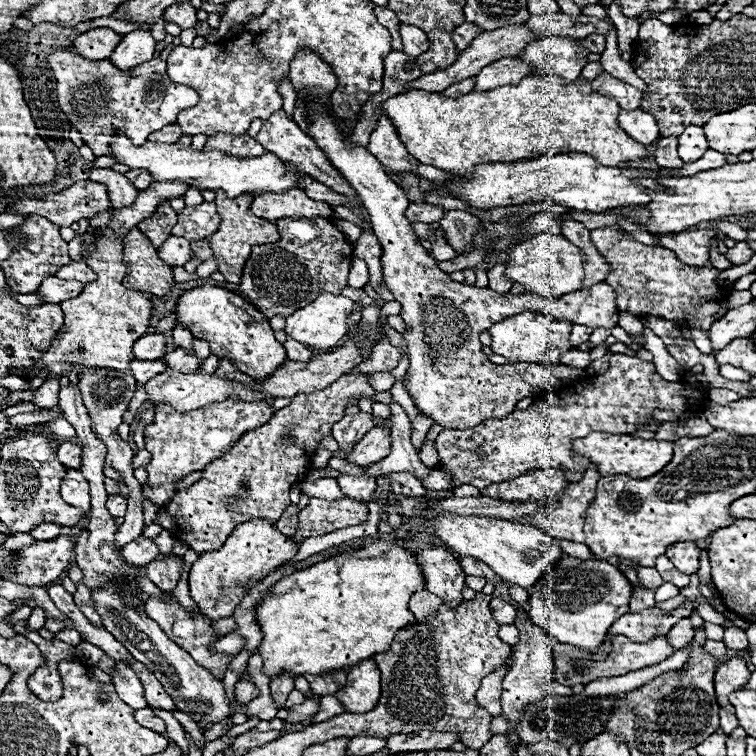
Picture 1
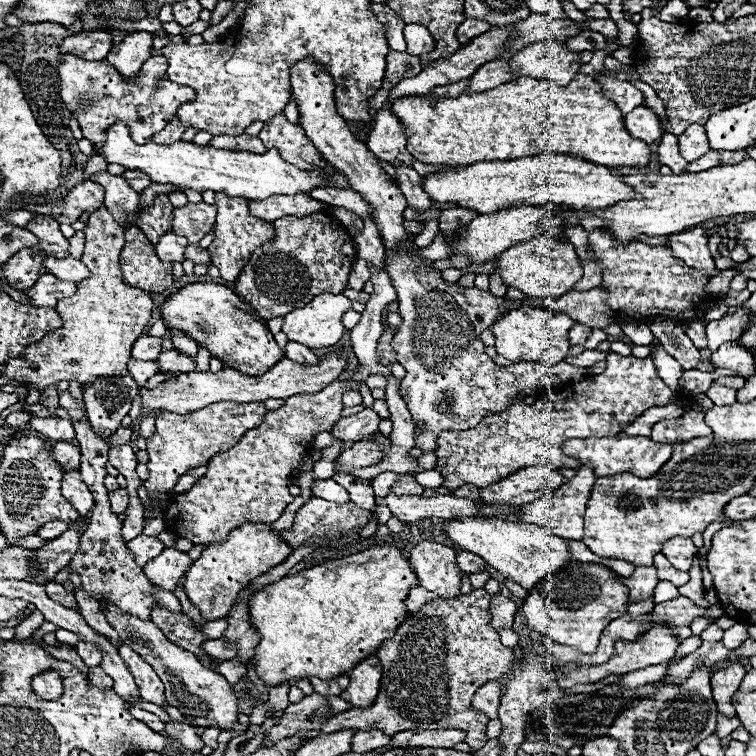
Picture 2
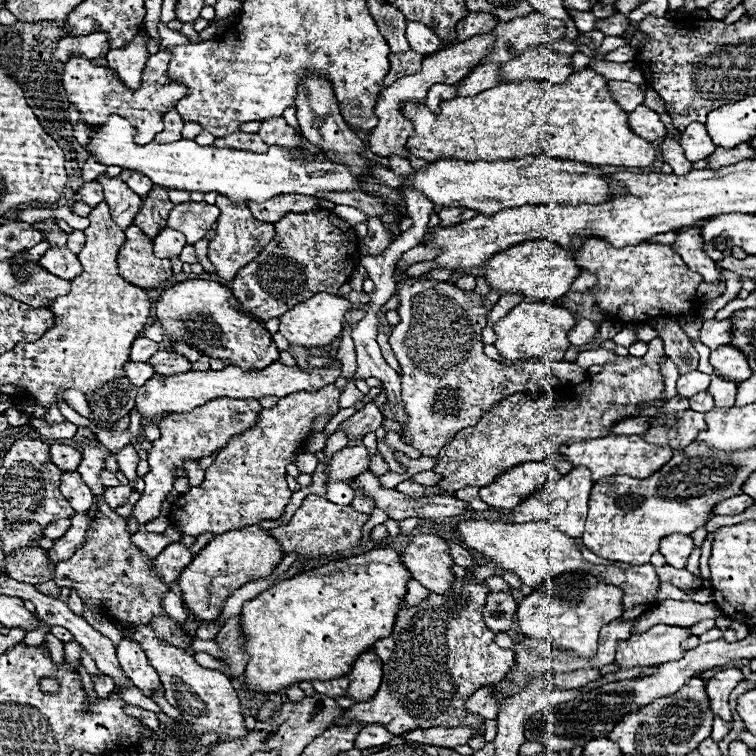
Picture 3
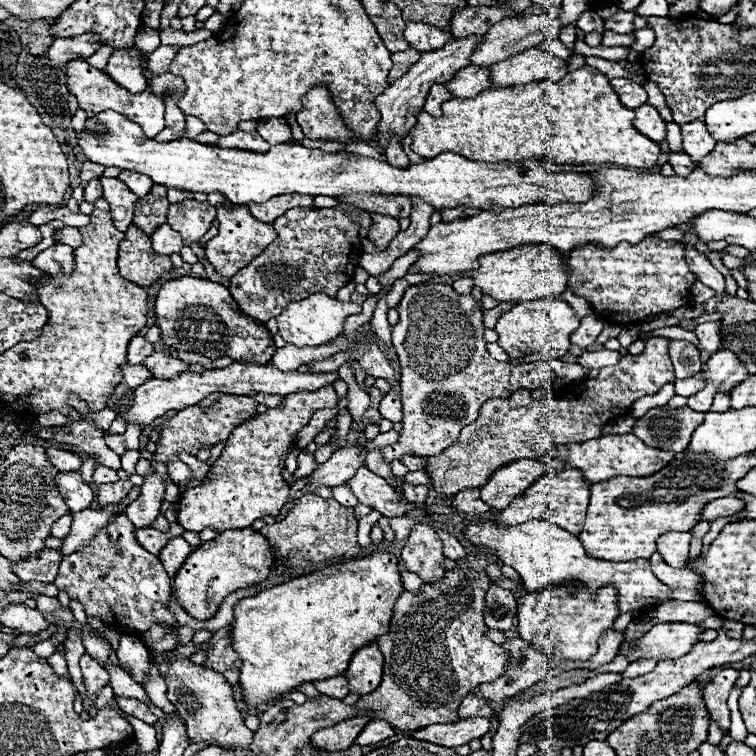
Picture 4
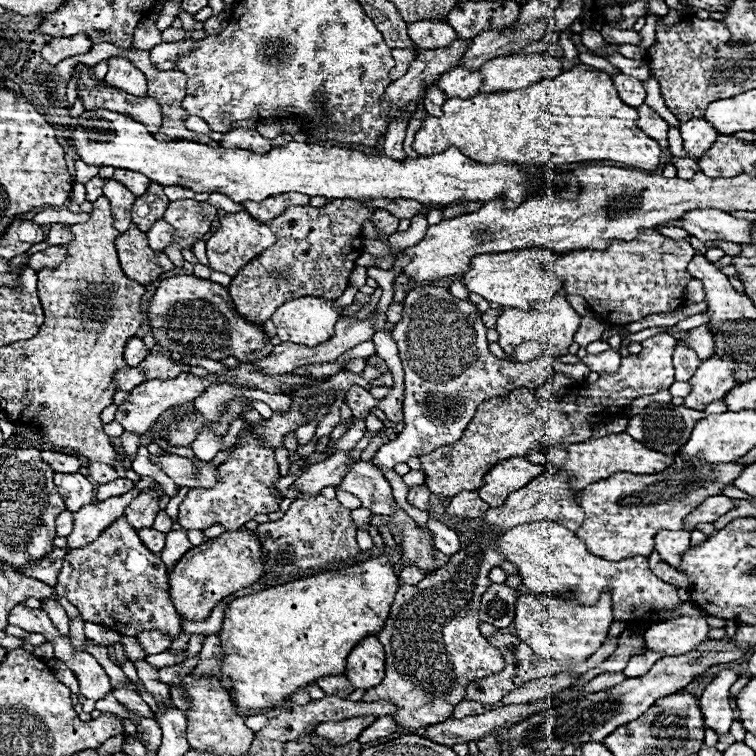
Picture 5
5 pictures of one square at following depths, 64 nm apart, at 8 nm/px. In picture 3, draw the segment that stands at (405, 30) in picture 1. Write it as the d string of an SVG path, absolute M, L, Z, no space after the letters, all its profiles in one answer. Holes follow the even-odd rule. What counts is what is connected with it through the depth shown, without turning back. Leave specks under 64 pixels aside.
M408 22L406 38L410 42L410 50L418 52L422 56L434 54L434 50L440 50L440 46L442 46L440 38L428 26L424 26L420 22Z

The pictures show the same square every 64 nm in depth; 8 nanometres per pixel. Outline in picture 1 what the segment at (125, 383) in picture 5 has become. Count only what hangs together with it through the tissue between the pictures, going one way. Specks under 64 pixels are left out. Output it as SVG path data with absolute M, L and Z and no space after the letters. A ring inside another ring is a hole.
M154 360L154 362L130 362L130 370L132 370L132 376L140 382L140 384L146 384L150 378L154 378L156 374L164 372L168 366L164 364L164 360Z

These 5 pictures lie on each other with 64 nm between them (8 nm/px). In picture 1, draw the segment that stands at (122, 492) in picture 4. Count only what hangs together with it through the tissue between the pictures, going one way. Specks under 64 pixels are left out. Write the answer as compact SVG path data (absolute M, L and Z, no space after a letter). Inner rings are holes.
M108 496L106 508L108 508L110 516L124 518L124 514L126 514L126 498L122 498L122 496Z

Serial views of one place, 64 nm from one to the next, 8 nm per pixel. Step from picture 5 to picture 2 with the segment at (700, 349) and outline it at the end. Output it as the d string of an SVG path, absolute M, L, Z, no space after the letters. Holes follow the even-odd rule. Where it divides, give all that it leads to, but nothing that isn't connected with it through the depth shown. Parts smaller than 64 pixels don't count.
M738 308L734 314L724 316L720 320L712 320L706 324L708 348L714 352L726 342L734 342L742 336L742 332L750 326L750 308Z

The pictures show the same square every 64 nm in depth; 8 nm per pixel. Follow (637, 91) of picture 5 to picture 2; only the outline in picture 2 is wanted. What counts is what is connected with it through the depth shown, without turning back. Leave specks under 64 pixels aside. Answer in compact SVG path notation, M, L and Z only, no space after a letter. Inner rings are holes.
M598 76L596 80L598 80L604 96L614 100L624 114L642 106L644 94L636 86L632 86L630 82L624 82L624 80L618 80L618 78L612 78L612 76Z

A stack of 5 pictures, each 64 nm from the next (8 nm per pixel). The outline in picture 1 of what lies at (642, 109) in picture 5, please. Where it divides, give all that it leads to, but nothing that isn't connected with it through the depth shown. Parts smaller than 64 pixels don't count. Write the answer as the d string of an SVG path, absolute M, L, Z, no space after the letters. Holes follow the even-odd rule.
M640 108L622 110L618 122L636 142L642 142L642 144L652 144L660 136L654 116L644 112L644 110L640 110Z

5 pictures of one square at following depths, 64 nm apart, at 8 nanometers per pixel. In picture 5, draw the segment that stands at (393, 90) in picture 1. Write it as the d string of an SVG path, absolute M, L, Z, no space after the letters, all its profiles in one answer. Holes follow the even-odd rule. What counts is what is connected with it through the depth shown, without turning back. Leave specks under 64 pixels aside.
M396 48L396 50L392 50L392 56L396 60L396 66L390 70L390 78L396 80L402 74L406 74L410 62L416 58L416 50L412 50L412 48Z

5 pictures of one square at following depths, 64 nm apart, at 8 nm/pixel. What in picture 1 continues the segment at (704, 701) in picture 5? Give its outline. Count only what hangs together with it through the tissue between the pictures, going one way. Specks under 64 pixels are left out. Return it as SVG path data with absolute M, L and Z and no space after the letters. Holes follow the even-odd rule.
M734 656L726 662L722 662L716 670L716 676L714 676L714 686L716 686L716 698L718 698L718 704L722 708L728 708L732 710L730 702L728 702L728 694L742 688L750 678L750 670L746 666L746 660L742 656Z

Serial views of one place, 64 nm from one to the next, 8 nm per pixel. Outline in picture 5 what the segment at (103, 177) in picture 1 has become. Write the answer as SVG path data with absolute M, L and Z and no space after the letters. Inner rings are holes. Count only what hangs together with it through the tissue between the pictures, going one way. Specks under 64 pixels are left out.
M112 178L106 180L106 184L104 184L104 196L110 200L110 208L114 214L114 226L120 232L126 232L132 222L130 210L132 210L136 196L130 194L130 190L126 190L126 186L122 186L120 182L114 182Z

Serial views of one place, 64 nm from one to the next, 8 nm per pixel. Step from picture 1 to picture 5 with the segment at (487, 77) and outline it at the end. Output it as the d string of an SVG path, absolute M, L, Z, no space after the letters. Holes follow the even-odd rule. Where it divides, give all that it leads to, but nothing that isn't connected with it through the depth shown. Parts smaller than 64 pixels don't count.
M454 68L438 80L438 86L446 92L448 98L474 98L482 86L482 74L480 70Z

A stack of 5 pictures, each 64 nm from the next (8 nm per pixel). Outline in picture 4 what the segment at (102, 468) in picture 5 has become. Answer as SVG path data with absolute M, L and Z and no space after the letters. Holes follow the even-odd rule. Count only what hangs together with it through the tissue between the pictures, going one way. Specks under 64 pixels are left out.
M96 466L96 470L94 470L94 482L96 484L112 484L112 482L118 482L116 470L110 470L106 466Z

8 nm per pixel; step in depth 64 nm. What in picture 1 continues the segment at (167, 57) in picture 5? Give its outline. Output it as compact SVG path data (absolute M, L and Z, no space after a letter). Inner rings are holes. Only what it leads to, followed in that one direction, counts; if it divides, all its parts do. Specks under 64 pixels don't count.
M58 48L48 54L48 64L56 78L60 110L68 122L82 134L94 156L108 156L114 134L126 134L134 146L142 146L148 134L176 122L182 110L198 104L198 92L166 78L166 62L152 58L134 70L122 72L110 60L88 60L70 48Z

